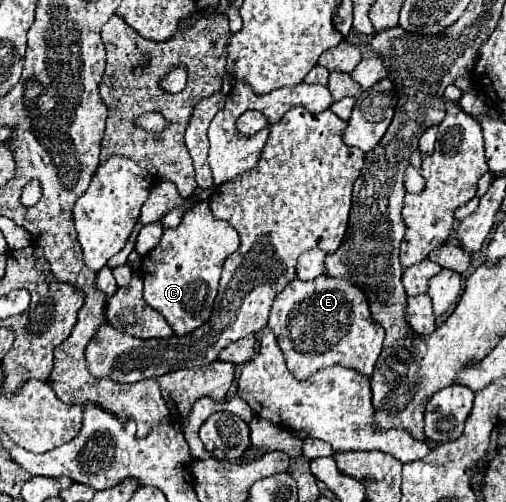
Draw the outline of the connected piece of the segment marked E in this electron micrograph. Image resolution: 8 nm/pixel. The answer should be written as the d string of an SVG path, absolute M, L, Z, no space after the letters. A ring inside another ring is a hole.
M320 277L312 281L294 279L292 283L288 283L288 287L284 287L284 291L280 291L280 297L276 297L276 303L272 305L272 311L270 311L268 327L276 333L278 345L286 357L288 369L292 375L296 375L296 379L306 379L318 369L330 367L330 365L350 367L370 377L374 371L374 363L382 351L382 341L384 341L384 329L372 319L364 291L352 285L344 277L340 279Z

